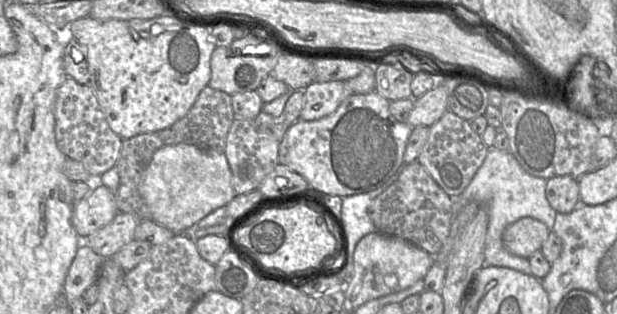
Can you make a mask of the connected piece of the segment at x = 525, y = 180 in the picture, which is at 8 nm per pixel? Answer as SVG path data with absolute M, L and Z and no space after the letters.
M489 147L486 159L471 183L459 197L453 198L455 216L462 207L470 202L476 202L488 210L489 223L484 250L485 266L503 267L526 275L533 275L529 259L509 253L503 245L502 236L509 225L522 218L537 219L552 232L558 212L551 207L546 198L547 180L528 174L510 152Z

